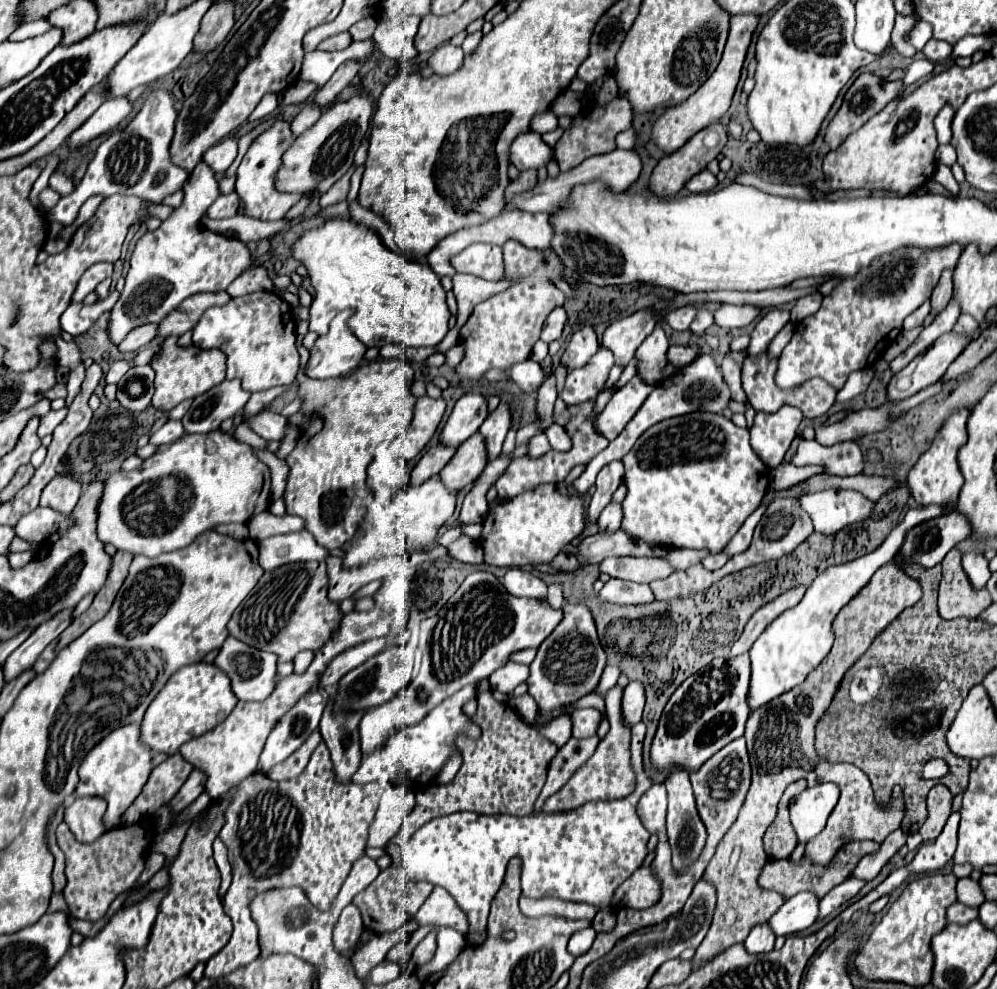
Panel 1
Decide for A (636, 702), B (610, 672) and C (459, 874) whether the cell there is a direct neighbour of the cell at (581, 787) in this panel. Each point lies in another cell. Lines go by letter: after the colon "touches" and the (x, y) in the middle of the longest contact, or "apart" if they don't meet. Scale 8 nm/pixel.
A: touches (619, 711)
B: touches (609, 690)
C: touches (607, 799)

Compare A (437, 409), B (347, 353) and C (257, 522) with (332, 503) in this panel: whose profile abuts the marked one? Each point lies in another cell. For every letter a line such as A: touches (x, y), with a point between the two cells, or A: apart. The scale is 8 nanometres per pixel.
A: touches (412, 413)
B: touches (333, 377)
C: touches (300, 516)

